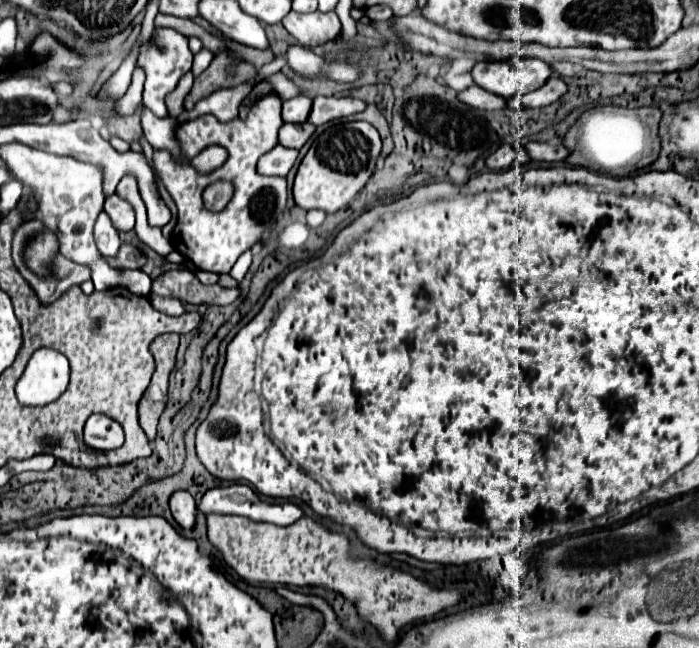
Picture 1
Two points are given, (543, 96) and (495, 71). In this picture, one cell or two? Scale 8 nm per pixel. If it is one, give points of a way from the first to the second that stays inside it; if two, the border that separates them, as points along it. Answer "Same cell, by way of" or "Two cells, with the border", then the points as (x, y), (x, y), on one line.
Two cells, with the border (507, 99), (538, 90), (554, 74)

